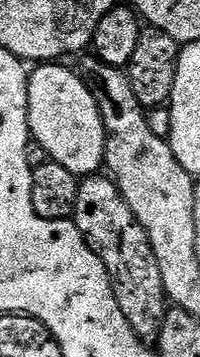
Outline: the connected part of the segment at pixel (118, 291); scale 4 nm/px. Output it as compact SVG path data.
M98 173L81 179L79 201L75 201L72 222L77 224L79 233L83 233L87 245L97 254L99 261L103 261L111 289L115 291L115 301L119 301L119 309L123 309L127 325L135 329L140 339L156 340L167 314L163 273L159 273L159 261L143 225L139 225L135 213L131 213L112 178Z

